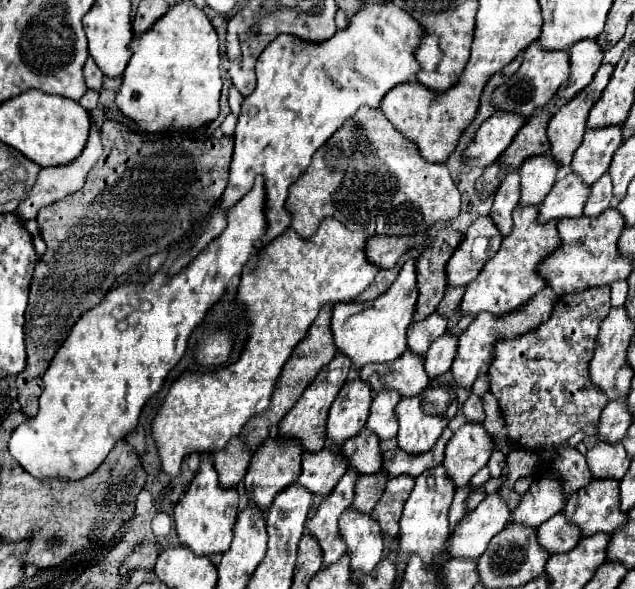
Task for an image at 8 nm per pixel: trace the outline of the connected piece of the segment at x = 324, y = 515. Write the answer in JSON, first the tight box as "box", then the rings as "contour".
{"box":[305,468,359,564],"contour":[[[349,468],[335,490],[319,504],[315,516],[311,516],[305,524],[307,532],[315,536],[319,540],[319,546],[323,548],[323,564],[333,564],[347,552],[347,544],[339,536],[337,520],[353,502],[357,476],[359,472],[355,468]]]}

